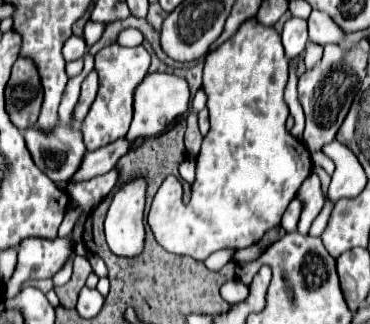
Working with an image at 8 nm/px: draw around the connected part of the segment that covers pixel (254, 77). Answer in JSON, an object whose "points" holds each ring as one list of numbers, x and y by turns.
{"points":[[247,20,241,24,241,28,237,30,235,36,231,36,227,42,223,42,215,52,207,54,205,56,205,68,203,68,203,92,207,94,207,110,209,110,209,132,203,136,203,142,201,142,201,150,197,154,197,170,195,170,195,182,191,184,191,200,189,204,185,206,185,214,183,214,183,242,159,242,167,252,171,254,179,254,179,256,191,256,195,260,205,260,209,254,217,252,217,250,223,250,223,248,231,248,231,250,243,250,243,248,249,248,253,244,257,244,267,230,271,230,273,226,279,226,281,222,281,216,285,212,285,208,289,206,289,202,297,196,297,190,299,186,303,184,303,180,311,174,311,168,313,168,313,162,311,162,311,156,309,156,309,150,303,146,301,140,293,138,287,128,285,128,285,120,289,116,289,110,287,110,287,104,283,102,283,90,285,90,285,84,287,84,287,78,289,78,289,60,285,58,283,54,283,44,281,44,281,36,271,28,271,26,261,26,261,24,255,24,255,20]]}

